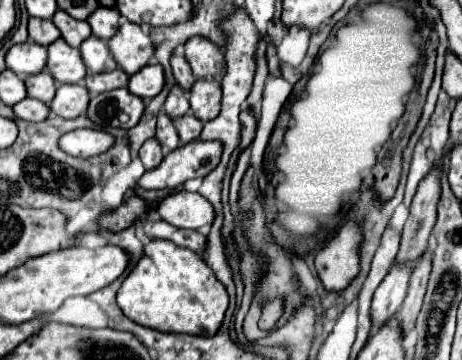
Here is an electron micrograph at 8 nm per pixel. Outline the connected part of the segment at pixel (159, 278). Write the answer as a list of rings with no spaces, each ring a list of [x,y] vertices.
[[[151,240],[143,246],[143,256],[123,280],[117,292],[117,304],[127,318],[141,326],[209,336],[219,330],[229,296],[199,254],[169,240]]]

